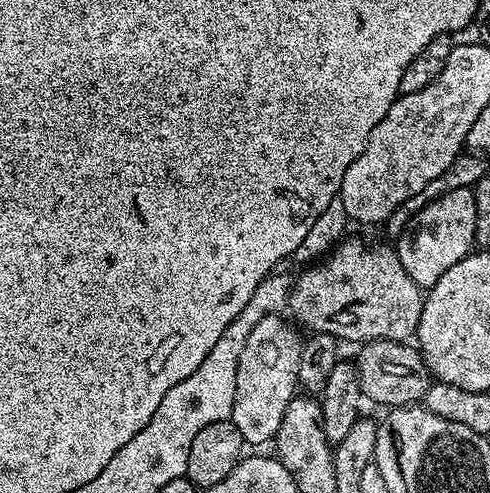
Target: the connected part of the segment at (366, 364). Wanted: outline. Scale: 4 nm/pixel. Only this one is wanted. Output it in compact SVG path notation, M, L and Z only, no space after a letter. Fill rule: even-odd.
M373 340L364 342L358 349L360 351L355 358L355 366L360 379L360 391L366 402L392 409L424 400L433 384L433 377L414 346L391 340Z

